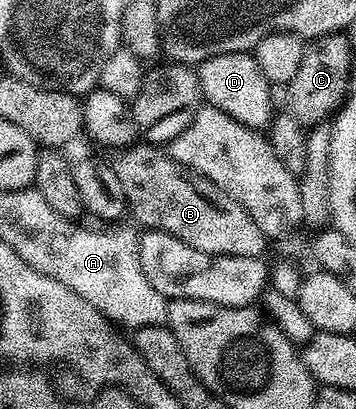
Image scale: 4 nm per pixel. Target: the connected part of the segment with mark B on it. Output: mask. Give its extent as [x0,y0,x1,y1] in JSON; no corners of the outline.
[115,144,270,258]

